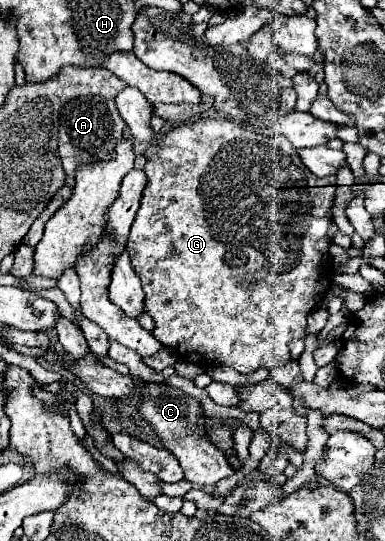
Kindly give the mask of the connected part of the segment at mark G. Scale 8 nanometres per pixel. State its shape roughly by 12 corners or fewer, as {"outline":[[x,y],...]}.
{"outline":[[228,119],[146,151],[128,251],[154,335],[290,361],[334,185]]}

